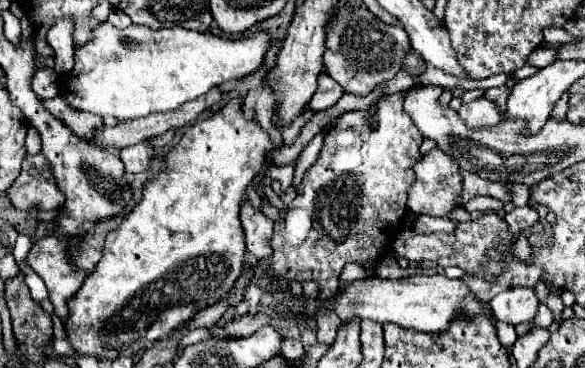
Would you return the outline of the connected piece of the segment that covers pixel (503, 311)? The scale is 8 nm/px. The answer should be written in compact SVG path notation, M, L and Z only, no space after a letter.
M510 287L490 301L490 309L498 321L510 325L532 323L538 313L538 297L534 289Z

